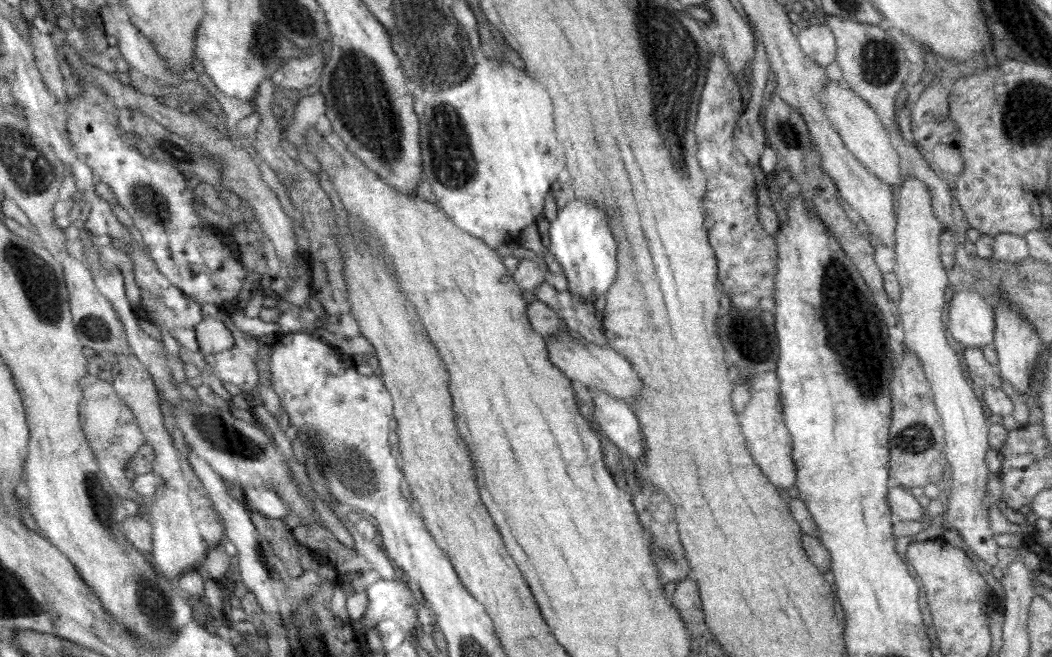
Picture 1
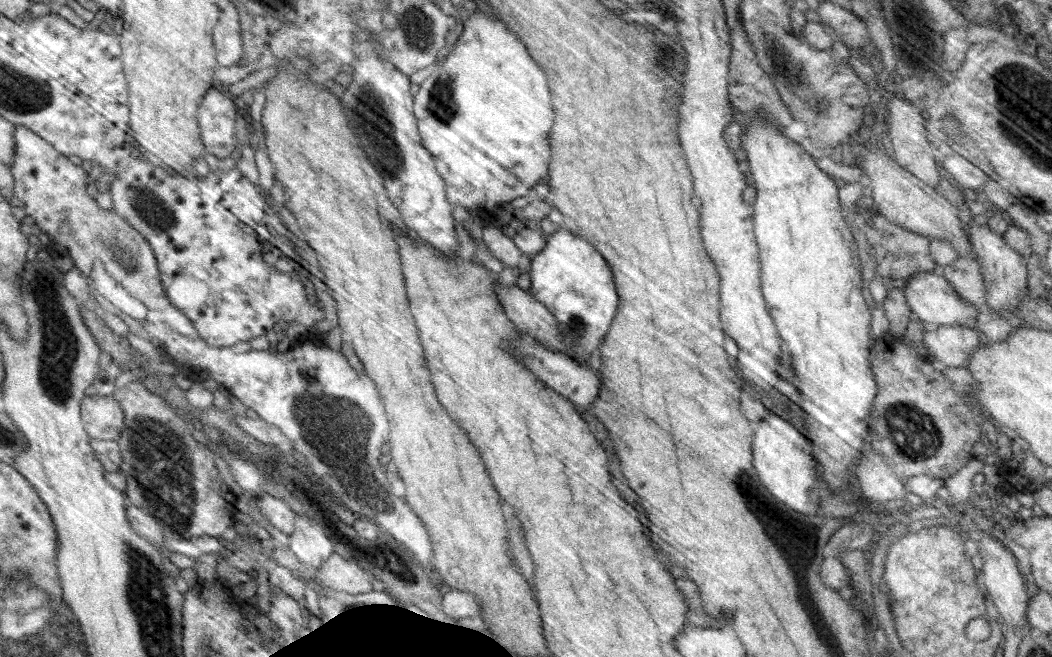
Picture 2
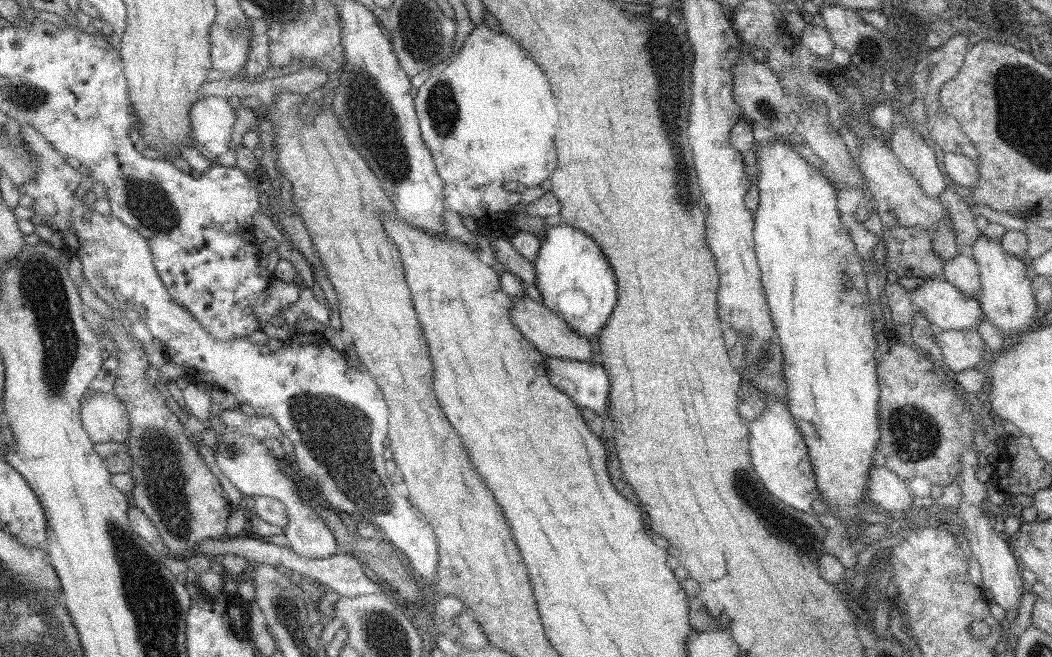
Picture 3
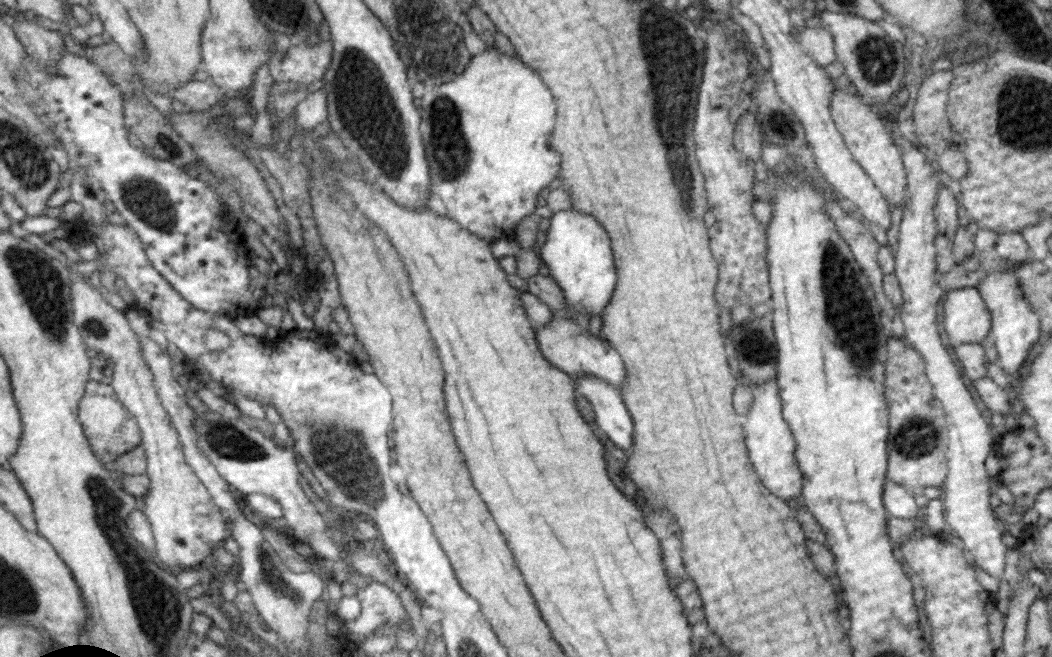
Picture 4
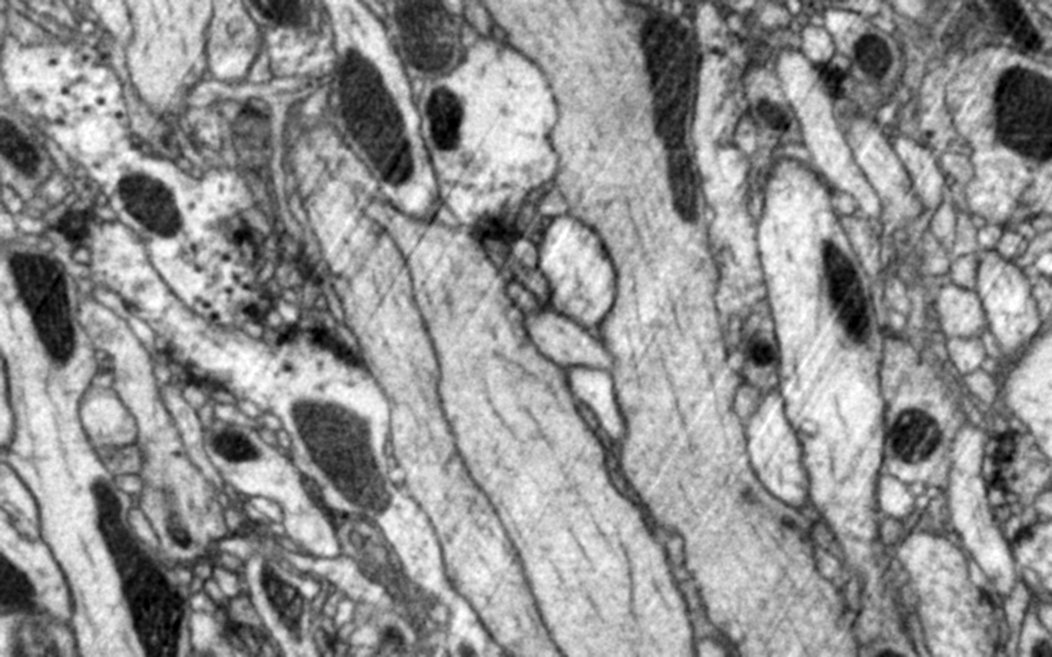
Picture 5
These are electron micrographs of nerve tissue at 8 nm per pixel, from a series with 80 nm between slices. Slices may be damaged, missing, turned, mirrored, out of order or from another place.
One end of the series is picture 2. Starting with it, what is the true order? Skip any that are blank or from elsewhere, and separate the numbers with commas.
2, 3, 5, 4, 1

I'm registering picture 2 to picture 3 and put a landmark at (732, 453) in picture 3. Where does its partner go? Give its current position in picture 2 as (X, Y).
(732, 453)

